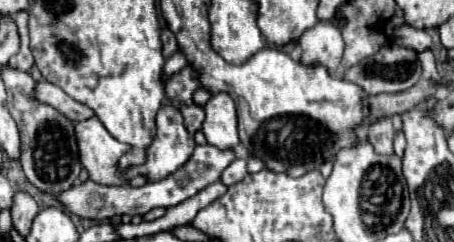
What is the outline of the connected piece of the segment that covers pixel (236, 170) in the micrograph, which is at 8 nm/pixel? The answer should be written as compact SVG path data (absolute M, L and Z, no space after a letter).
M235 159L223 173L221 173L221 183L223 185L233 185L237 181L241 181L247 175L247 165L243 159Z

